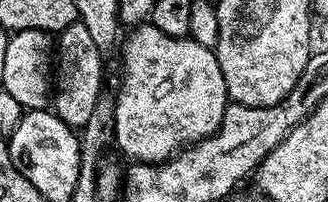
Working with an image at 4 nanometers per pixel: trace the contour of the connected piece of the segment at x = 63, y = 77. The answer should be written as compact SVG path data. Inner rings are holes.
M80 20L72 22L55 38L55 93L51 106L55 113L72 128L83 128L95 112L95 104L103 92L101 86L101 58L103 52L91 40Z

